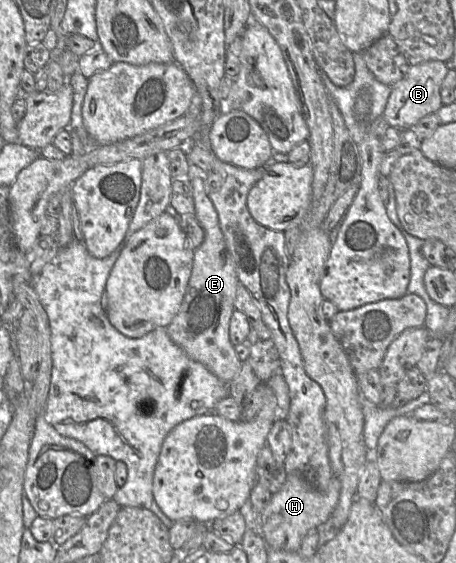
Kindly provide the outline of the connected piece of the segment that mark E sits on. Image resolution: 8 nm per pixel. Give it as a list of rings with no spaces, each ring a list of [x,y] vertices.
[[[189,163],[187,177],[193,189],[194,215],[204,231],[204,240],[194,249],[192,272],[182,304],[166,331],[170,339],[191,359],[203,364],[218,379],[229,384],[242,365],[229,339],[230,319],[235,310],[239,282],[220,229],[217,211],[206,193],[206,174],[196,165]]]

